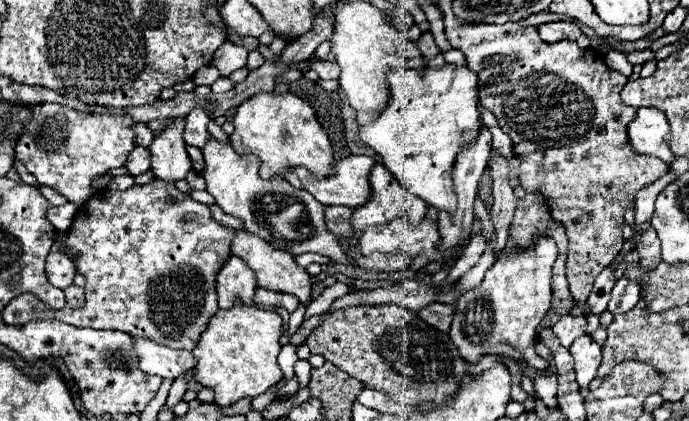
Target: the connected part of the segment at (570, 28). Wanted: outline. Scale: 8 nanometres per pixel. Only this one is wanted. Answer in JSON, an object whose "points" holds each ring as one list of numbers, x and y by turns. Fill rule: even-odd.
{"points":[[549,22,549,24,537,26,537,30,541,34,541,40,545,42,559,42,567,38,567,40,575,40,579,48,589,46,589,38,573,22]]}

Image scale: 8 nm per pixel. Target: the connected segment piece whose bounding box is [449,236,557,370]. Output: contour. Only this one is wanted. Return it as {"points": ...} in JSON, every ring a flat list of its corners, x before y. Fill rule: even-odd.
{"points":[[535,236,533,246,527,250,511,254,501,252,495,264,485,272,483,282,459,296,449,336,465,360,475,362,479,356,487,354,493,344,509,344,517,348,531,366,539,370,547,368,547,360,535,352,535,328,549,310,551,268,555,258,555,240,551,236]]}

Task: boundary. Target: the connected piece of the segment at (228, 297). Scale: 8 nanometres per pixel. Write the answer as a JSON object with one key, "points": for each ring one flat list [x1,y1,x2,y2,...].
{"points":[[229,256,215,276,215,288,219,296,219,308,231,308,237,298,243,300,243,304,253,304,257,280,243,260]]}

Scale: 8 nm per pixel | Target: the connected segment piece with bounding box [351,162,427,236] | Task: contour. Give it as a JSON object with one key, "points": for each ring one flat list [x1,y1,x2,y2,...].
{"points":[[377,162,371,172,369,172,369,184,371,184,371,196,369,200,359,206,351,218,351,224,355,228,355,234,359,236,359,232,365,228,365,226,371,226,371,224,385,224,385,222,391,222,393,218,407,218,411,224,419,224,423,218,425,218,425,212,427,212,427,204,423,200,419,200,419,196,411,196,409,192,403,192,403,186,399,184,399,180,395,180,395,176,391,176,391,172,387,172,387,168]]}

